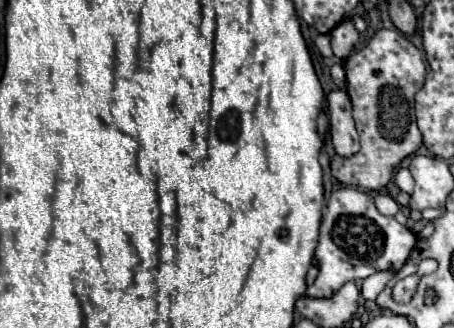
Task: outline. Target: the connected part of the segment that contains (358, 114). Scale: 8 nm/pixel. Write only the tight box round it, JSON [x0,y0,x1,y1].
[330,29,426,191]

